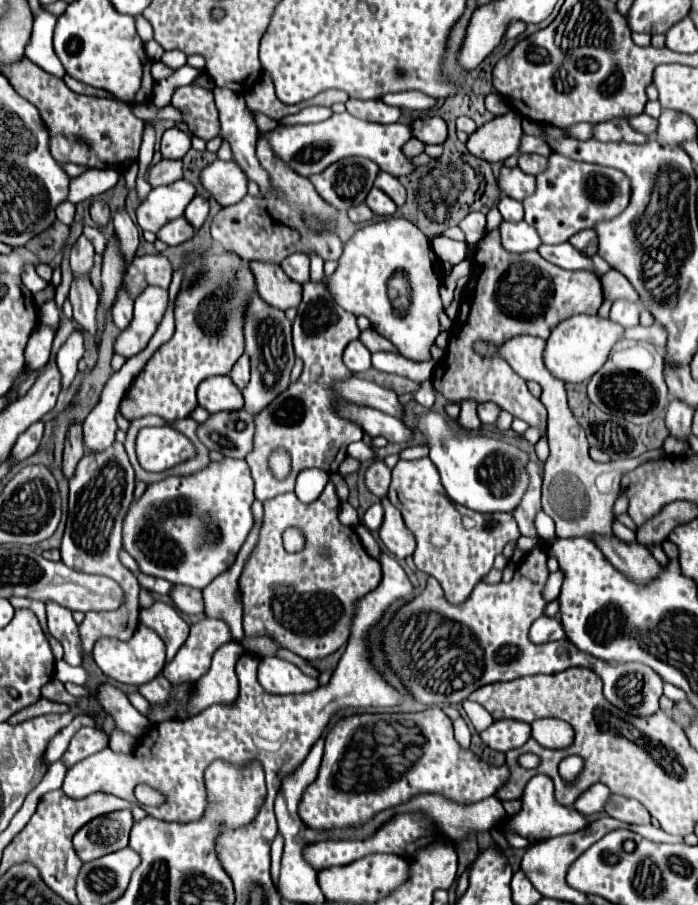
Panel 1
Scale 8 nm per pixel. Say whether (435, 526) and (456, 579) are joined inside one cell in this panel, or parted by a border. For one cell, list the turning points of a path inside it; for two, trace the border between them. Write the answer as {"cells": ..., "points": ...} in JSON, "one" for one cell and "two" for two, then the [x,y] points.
{"cells":"one","points":[[463,541]]}

